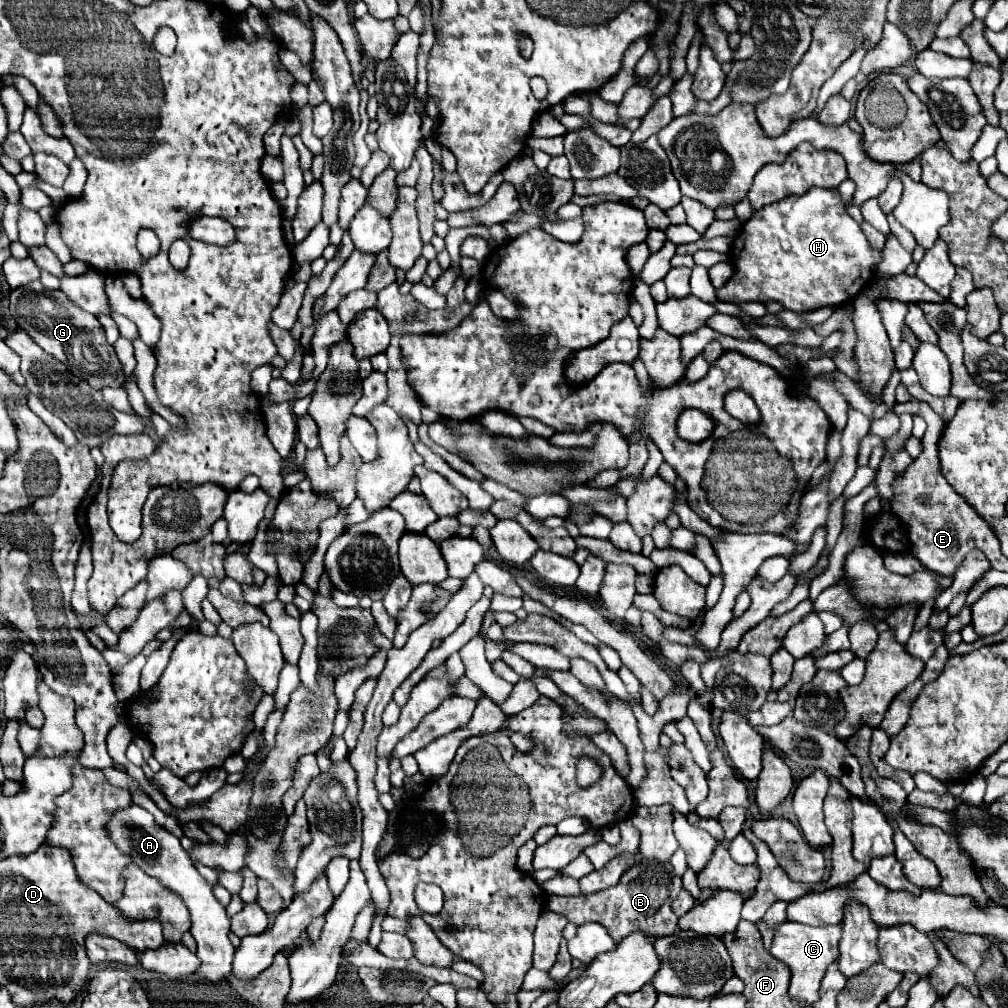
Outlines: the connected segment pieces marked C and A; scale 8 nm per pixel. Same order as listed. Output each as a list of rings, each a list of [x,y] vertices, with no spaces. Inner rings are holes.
[[[783,923],[777,927],[775,939],[771,945],[771,955],[791,967],[791,987],[789,987],[791,997],[805,999],[809,1005],[817,1003],[819,987],[821,987],[821,979],[825,971],[833,961],[839,959],[837,943],[841,939],[841,933],[843,933],[841,925],[805,927],[801,923]]]
[[[139,805],[115,811],[107,823],[107,831],[111,841],[123,855],[129,855],[137,867],[141,867],[149,877],[157,879],[163,887],[169,887],[173,893],[177,893],[189,907],[193,921],[191,935],[197,941],[197,957],[201,959],[201,965],[197,969],[197,977],[201,977],[199,981],[221,983],[223,979],[227,979],[227,975],[231,973],[231,963],[235,953],[227,937],[229,915],[225,913],[225,907],[215,899],[211,887],[205,883],[205,879],[197,873],[193,863],[189,861],[189,855],[181,847],[179,839],[169,831],[165,831],[161,825],[157,825],[153,815]]]

